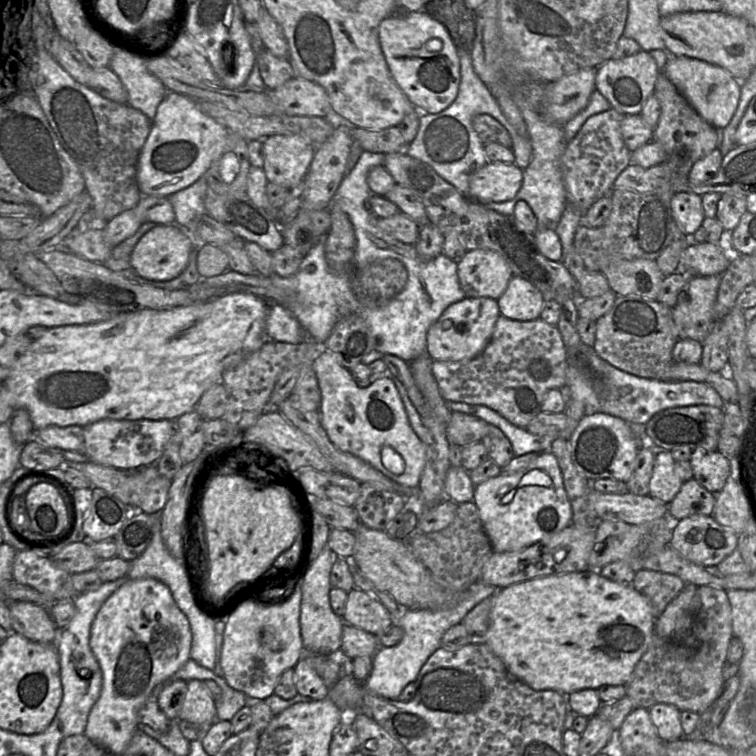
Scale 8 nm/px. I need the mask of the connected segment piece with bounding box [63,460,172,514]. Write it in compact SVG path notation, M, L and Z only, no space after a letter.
M91 460L84 463L64 461L64 467L73 468L81 472L89 481L92 488L101 488L106 492L119 498L124 504L132 508L133 511L142 511L147 514L160 514L168 500L168 493L172 480L163 476L157 463L137 468L116 469L98 464Z

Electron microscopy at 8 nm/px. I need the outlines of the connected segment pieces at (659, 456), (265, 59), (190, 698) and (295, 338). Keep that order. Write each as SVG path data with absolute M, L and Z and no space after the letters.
M656 451L652 476L649 482L651 497L669 504L683 484L669 451Z
M265 47L256 54L256 62L267 90L273 90L296 76L288 58L277 57Z
M193 679L187 682L187 692L178 720L201 725L212 725L217 721L215 701L203 681Z
M280 304L268 307L265 334L268 340L283 343L300 343L308 338L298 319Z

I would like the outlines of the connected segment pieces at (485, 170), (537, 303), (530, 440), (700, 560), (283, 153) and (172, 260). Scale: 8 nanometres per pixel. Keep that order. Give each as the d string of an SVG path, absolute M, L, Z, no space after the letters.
M487 162L470 177L467 198L480 204L511 200L522 186L523 171L515 163Z
M520 276L511 278L506 290L497 301L500 314L517 321L540 318L545 302L540 290Z
M500 414L497 415L497 419L490 420L490 424L499 428L509 439L516 457L550 451L552 442L558 438L548 434L531 434L525 428L510 423Z
M692 515L674 521L670 546L687 560L704 566L717 566L738 549L738 536L720 525L713 516Z
M273 135L262 140L264 172L268 182L293 189L305 178L314 148L297 135Z
M159 225L146 232L132 250L130 263L140 277L165 282L178 277L186 268L193 249L194 239L178 227Z

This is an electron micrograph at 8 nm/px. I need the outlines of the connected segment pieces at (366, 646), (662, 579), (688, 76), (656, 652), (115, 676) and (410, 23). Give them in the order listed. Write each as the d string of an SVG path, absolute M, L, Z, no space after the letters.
M344 624L339 654L346 660L360 656L373 657L380 648L375 635L360 628Z
M642 569L635 573L631 585L648 599L653 615L658 618L686 583L674 574Z
M676 56L667 61L662 73L707 123L723 129L729 124L738 107L742 86L729 71L698 59Z
M698 586L700 609L686 635L661 638L654 633L650 644L636 664L626 685L626 695L635 708L649 709L658 703L674 705L681 712L697 714L707 710L721 694L723 668L732 634L731 606L726 591L711 586Z
M154 578L130 580L99 609L91 625L89 646L102 671L102 688L83 734L107 751L123 755L139 729L139 711L153 689L190 659L189 620L166 584Z
M397 11L392 15L379 25L379 42L391 75L418 111L428 114L442 112L458 94L459 41L451 36L440 19L427 11L407 14Z

